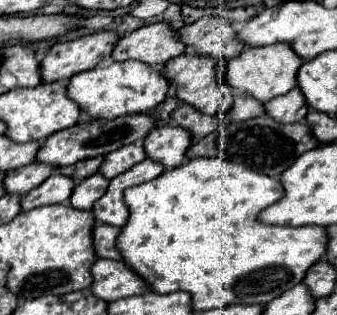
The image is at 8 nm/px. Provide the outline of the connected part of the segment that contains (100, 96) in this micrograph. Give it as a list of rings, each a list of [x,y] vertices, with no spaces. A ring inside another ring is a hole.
[[[124,61],[124,63],[110,63],[98,65],[90,71],[76,73],[66,87],[68,99],[80,105],[84,113],[84,121],[94,119],[116,119],[134,113],[148,113],[158,103],[164,101],[170,83],[166,83],[164,75],[140,61]]]

